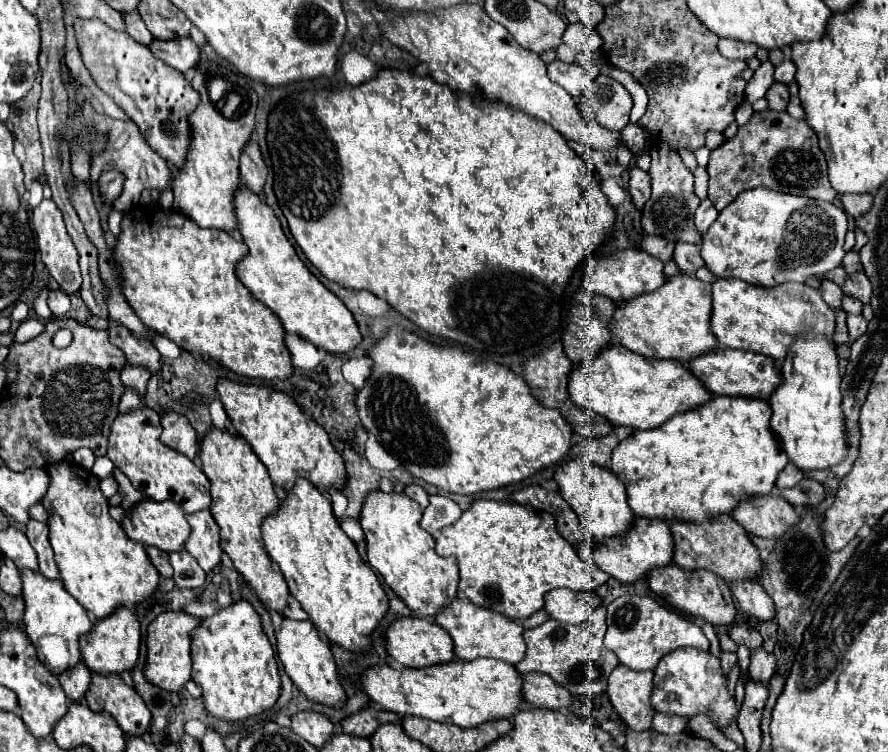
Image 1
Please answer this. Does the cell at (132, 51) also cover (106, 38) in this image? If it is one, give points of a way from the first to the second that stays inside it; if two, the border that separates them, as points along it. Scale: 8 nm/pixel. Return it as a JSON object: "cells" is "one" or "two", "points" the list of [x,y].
{"cells":"one","points":[[118,45]]}

